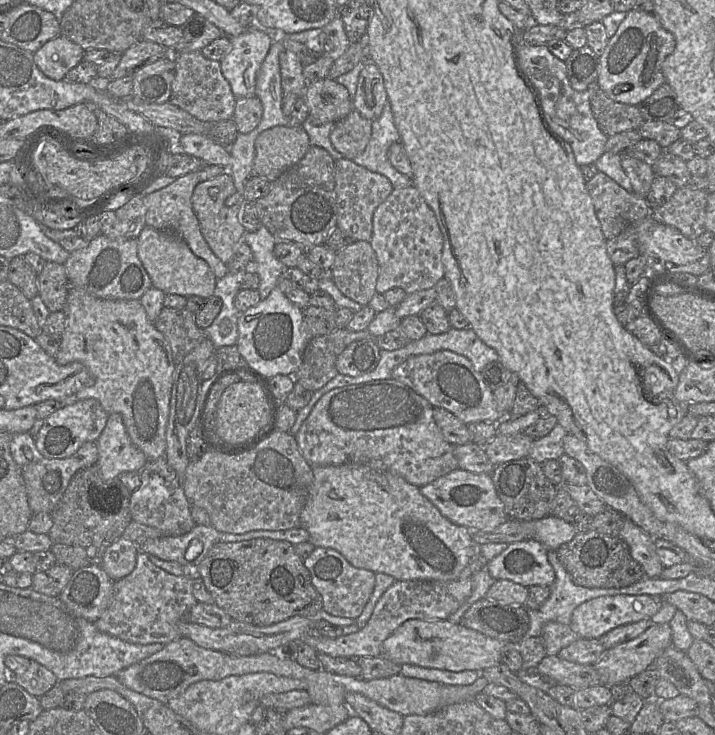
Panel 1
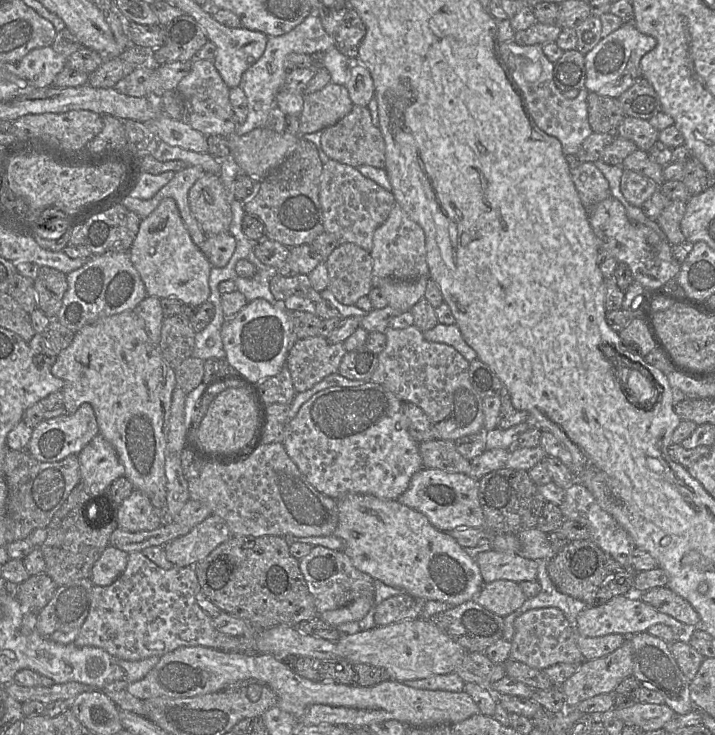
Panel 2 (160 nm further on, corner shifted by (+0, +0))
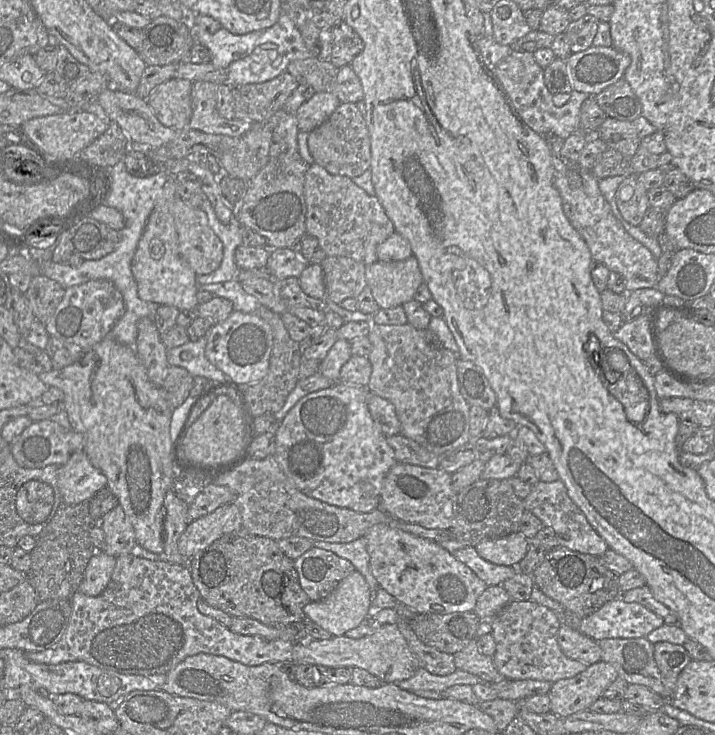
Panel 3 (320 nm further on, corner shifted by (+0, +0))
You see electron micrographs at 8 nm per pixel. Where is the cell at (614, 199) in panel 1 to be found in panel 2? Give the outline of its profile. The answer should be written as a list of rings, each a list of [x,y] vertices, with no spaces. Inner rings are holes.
[[[583,162],[570,173],[586,210],[611,196],[607,179],[593,162]]]

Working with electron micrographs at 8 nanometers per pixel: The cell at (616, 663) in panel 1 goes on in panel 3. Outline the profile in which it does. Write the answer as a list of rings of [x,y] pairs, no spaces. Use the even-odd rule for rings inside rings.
[[[600,660],[574,677],[552,683],[548,693],[550,712],[565,717],[588,710],[617,677],[615,667]]]

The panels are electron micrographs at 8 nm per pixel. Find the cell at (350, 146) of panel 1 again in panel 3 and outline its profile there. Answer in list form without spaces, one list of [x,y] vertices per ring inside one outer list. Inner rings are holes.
[[[341,102],[331,116],[309,133],[308,149],[314,163],[330,174],[351,179],[360,176],[371,167],[371,138],[368,126],[358,103]]]

